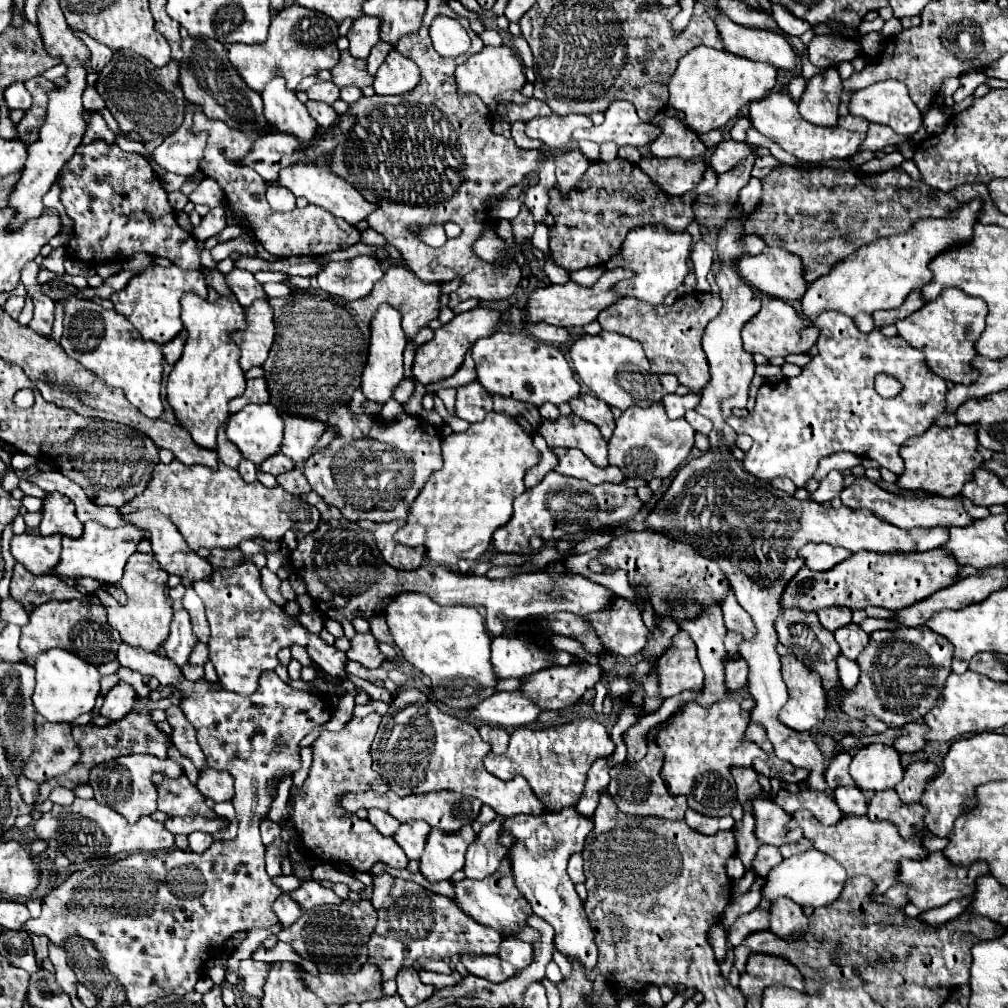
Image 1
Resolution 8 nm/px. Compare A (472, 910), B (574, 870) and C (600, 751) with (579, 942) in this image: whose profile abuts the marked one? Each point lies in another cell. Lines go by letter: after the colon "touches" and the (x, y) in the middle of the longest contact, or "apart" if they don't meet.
A: touches (517, 886)
B: touches (567, 866)
C: touches (559, 810)

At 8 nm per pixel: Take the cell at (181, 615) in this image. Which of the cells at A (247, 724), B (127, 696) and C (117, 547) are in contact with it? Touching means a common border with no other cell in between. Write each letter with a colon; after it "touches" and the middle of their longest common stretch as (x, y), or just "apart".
A: touches (173, 661)
B: apart
C: apart

